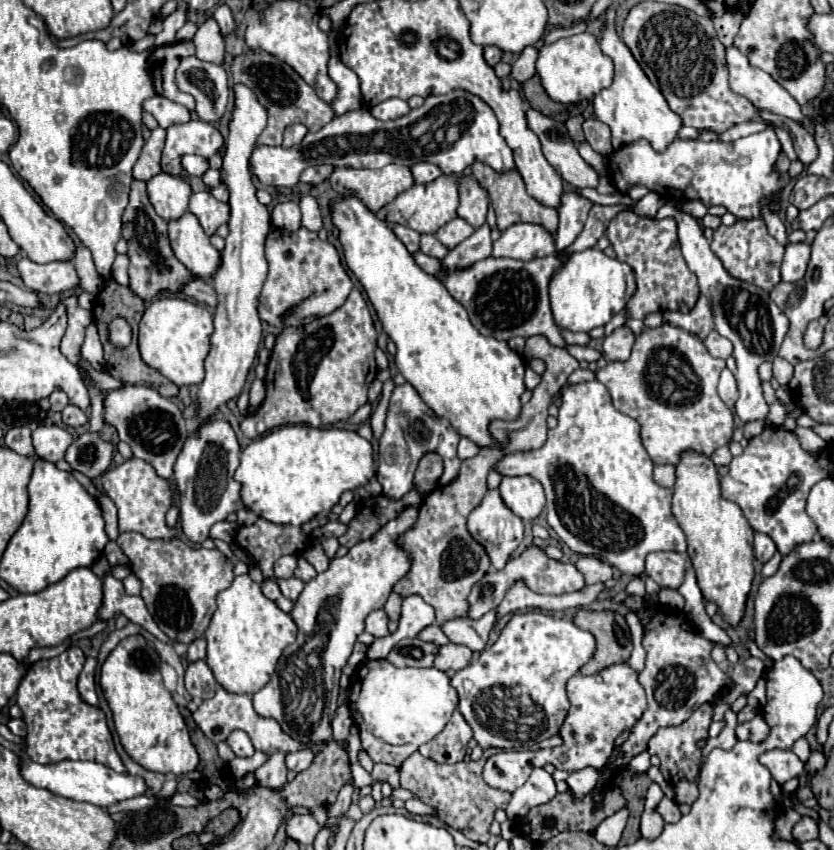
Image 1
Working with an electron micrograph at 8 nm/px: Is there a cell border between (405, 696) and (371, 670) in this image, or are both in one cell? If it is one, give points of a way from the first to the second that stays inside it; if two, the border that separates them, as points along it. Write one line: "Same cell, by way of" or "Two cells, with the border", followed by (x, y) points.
Same cell, by way of (391, 679)

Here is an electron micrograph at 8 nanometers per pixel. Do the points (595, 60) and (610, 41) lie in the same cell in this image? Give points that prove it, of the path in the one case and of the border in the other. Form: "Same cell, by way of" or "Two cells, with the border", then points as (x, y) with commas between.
Two cells, with the border (591, 102), (602, 89), (606, 89), (606, 87), (613, 83), (615, 71), (613, 61), (610, 57), (604, 55), (598, 43), (599, 39)

